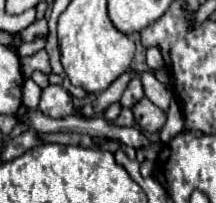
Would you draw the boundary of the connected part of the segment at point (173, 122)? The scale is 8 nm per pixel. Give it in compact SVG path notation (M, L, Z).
M174 99L170 103L170 111L168 111L168 121L166 125L160 129L160 141L168 143L174 135L178 135L184 129L184 117L182 117L182 109L180 103Z

